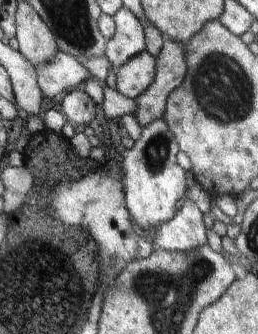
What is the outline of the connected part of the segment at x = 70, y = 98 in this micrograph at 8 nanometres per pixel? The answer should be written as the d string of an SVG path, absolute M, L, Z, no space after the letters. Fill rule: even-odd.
M79 87L69 89L69 93L61 99L61 113L65 115L69 125L73 125L75 129L83 129L95 119L95 103Z

